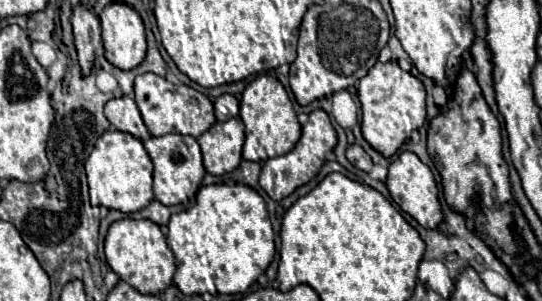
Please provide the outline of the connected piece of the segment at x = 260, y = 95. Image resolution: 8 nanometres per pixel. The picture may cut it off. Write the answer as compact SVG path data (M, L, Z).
M273 75L255 77L241 97L241 119L245 123L245 145L243 159L247 161L267 161L271 157L279 157L289 153L301 137L301 125L297 121L297 113L293 111L291 99L285 87Z

